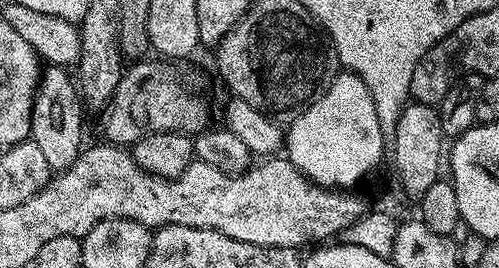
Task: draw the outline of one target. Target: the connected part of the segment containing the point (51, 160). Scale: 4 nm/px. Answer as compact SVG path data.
M46 66L41 69L38 77L38 93L34 95L34 105L30 115L29 139L36 142L36 146L43 152L44 159L48 162L51 173L54 174L63 172L65 168L70 166L84 147L84 141L82 141L82 112L84 113L84 105L79 97L71 73L69 76L66 72L69 71L62 66Z

